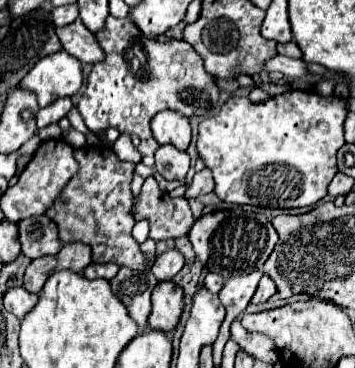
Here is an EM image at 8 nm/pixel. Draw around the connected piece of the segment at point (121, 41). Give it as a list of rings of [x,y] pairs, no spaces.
[[[129,18],[105,20],[105,26],[95,34],[105,52],[105,60],[93,64],[87,80],[87,90],[77,108],[87,128],[103,138],[107,128],[117,128],[141,140],[151,138],[149,122],[161,110],[177,110],[185,116],[209,116],[217,108],[219,90],[215,78],[203,70],[203,60],[187,42],[167,36],[143,38],[139,28]]]

